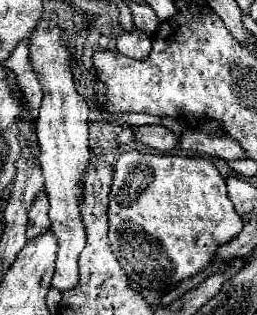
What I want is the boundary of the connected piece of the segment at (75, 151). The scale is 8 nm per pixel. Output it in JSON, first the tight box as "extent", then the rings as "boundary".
{"extent":[30,21,90,293],"boundary":[[[40,21],[30,37],[30,61],[38,73],[38,81],[44,89],[36,135],[40,141],[40,165],[44,173],[44,185],[50,199],[50,227],[58,237],[58,259],[52,285],[64,293],[78,285],[78,255],[86,243],[86,229],[80,217],[80,203],[84,199],[84,173],[90,161],[88,143],[88,105],[76,91],[70,71],[70,49],[62,45],[64,31],[54,21]]]}

